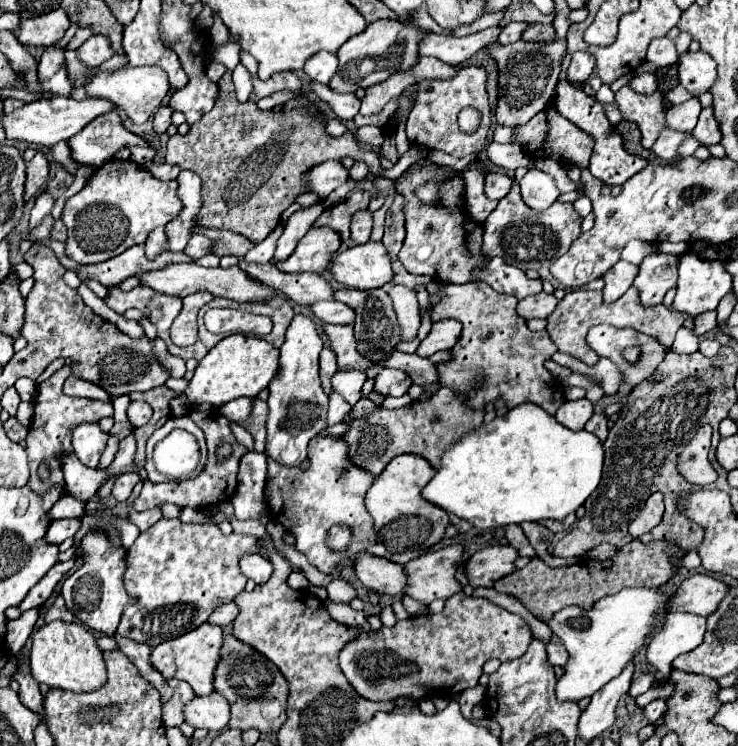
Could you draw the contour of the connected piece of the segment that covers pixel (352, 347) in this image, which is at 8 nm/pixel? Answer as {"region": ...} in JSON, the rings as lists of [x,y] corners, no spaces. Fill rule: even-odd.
{"region":[[[325,324],[323,330],[325,330],[325,334],[327,334],[329,342],[331,342],[331,350],[337,354],[339,370],[369,372],[369,368],[373,368],[373,362],[357,352],[357,344],[355,344],[351,326]]]}

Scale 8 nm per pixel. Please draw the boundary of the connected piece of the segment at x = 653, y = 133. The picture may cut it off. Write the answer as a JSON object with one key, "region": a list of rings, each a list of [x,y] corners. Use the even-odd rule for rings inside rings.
{"region":[[[621,88],[615,94],[615,102],[623,120],[635,122],[643,136],[643,148],[651,148],[659,138],[659,132],[665,128],[665,110],[663,96],[655,92],[651,96],[635,94],[629,88]]]}

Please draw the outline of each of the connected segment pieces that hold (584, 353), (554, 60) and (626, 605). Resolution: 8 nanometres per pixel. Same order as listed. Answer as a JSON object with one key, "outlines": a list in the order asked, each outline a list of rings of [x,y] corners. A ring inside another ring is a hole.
{"outlines":[[[[631,286],[623,298],[619,298],[613,304],[605,304],[599,292],[585,292],[585,290],[575,290],[569,292],[559,304],[557,308],[547,316],[547,332],[551,336],[551,340],[557,344],[559,352],[571,354],[581,358],[585,364],[593,366],[599,356],[595,354],[595,350],[587,344],[585,336],[589,332],[591,326],[597,324],[611,324],[615,328],[637,328],[643,334],[655,336],[663,346],[671,348],[673,346],[673,338],[677,334],[677,330],[683,326],[683,322],[687,320],[687,312],[677,312],[673,308],[667,308],[665,304],[657,304],[657,306],[643,306],[639,300],[639,292],[635,290],[635,286]]],[[[519,40],[515,44],[489,46],[489,54],[499,66],[499,102],[495,118],[501,126],[523,126],[549,104],[555,92],[555,84],[559,82],[561,58],[565,50],[565,40],[555,40],[551,44],[533,44]]],[[[623,588],[615,596],[605,596],[597,600],[589,610],[567,606],[557,612],[547,626],[557,634],[567,652],[569,662],[565,666],[565,676],[557,682],[559,700],[581,700],[593,696],[603,684],[619,676],[621,670],[635,658],[635,654],[647,644],[647,638],[659,628],[661,616],[669,612],[677,590],[661,588]]]]}

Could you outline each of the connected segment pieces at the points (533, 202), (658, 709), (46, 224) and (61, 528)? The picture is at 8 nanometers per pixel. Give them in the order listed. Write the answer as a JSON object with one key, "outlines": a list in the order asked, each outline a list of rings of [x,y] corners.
{"outlines":[[[[531,168],[521,180],[521,196],[523,196],[523,202],[541,212],[545,208],[549,208],[549,204],[553,204],[557,200],[557,196],[561,194],[553,182],[553,178],[543,172],[543,170],[537,170],[537,168]]],[[[659,698],[659,700],[653,700],[651,704],[647,704],[645,708],[643,708],[643,718],[647,720],[647,722],[651,722],[651,724],[655,724],[657,720],[659,720],[659,716],[663,714],[663,708],[665,708],[665,702]]],[[[47,216],[45,220],[43,220],[43,224],[41,226],[37,226],[31,234],[29,234],[29,238],[31,238],[31,242],[33,244],[43,244],[45,240],[49,240],[51,238],[51,228],[53,228],[53,218],[51,216]]],[[[53,520],[45,532],[45,540],[49,544],[61,544],[63,540],[71,538],[79,530],[79,520]]]]}

